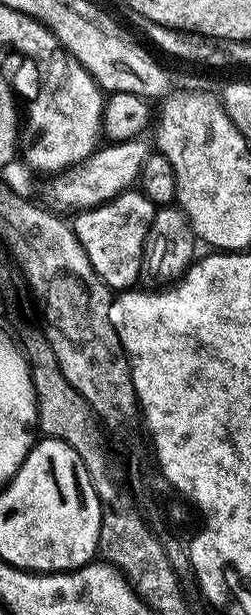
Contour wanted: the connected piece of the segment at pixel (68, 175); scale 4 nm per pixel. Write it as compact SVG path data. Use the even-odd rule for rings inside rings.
M145 140L136 141L116 141L103 144L95 149L94 154L88 159L84 159L79 165L74 165L70 169L64 169L61 173L51 176L46 185L46 197L51 201L49 204L55 210L74 209L81 211L84 209L94 209L97 205L102 205L113 197L120 196L127 192L130 185L139 180L142 172L142 164L148 155Z

